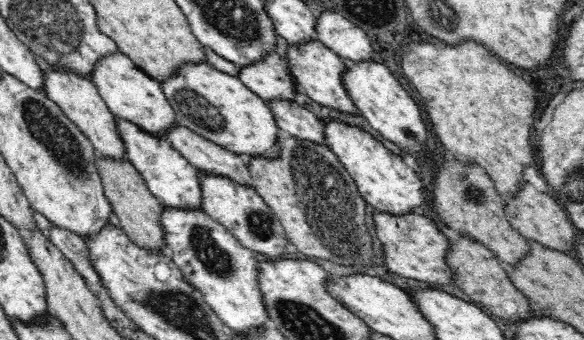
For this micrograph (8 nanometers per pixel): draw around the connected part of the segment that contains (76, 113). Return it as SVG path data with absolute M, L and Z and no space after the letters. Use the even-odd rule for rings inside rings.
M54 69L43 71L43 73L43 92L84 133L98 155L115 160L127 160L126 148L124 148L124 142L120 140L120 132L116 126L117 117L111 113L107 103L100 97L99 91L90 78L70 70Z

